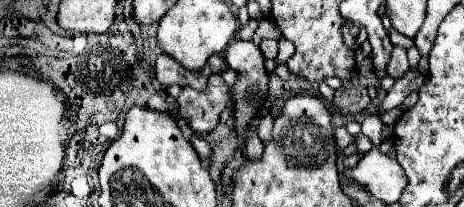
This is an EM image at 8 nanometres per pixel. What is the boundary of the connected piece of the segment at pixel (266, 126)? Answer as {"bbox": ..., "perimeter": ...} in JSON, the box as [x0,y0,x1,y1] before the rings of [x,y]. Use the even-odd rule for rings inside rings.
{"bbox":[257,113,273,142],"perimeter":[[[268,113],[266,116],[260,119],[259,127],[257,130],[259,138],[264,142],[269,142],[272,140],[272,128],[273,128],[273,116]]]}

